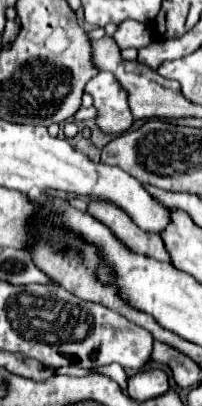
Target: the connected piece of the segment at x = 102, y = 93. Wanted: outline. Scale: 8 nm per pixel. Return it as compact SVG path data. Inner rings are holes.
M98 73L86 85L86 93L94 97L98 109L98 125L104 133L122 133L126 131L134 117L126 103L126 93L112 77L112 73Z

